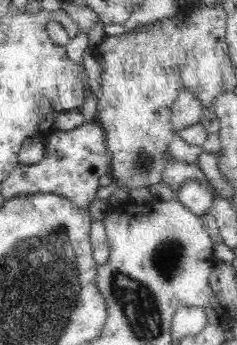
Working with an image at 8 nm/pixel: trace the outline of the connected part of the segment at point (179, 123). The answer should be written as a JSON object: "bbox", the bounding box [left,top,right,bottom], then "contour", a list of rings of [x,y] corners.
{"bbox":[172,88,204,132],"contour":[[[186,88],[181,89],[172,103],[172,128],[179,132],[184,128],[192,126],[193,124],[203,122],[204,108],[200,104],[200,99],[196,94],[192,93]]]}

